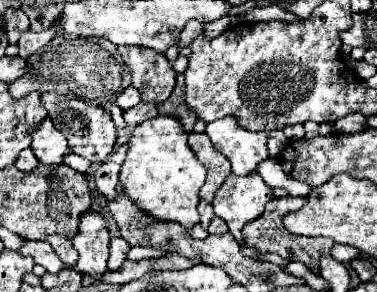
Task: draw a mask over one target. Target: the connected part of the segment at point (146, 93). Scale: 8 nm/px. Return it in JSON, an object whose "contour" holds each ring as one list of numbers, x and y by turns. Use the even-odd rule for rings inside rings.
{"contour":[[118,46,118,52,132,72,132,86,140,92,142,102,168,100,176,84,176,72,164,54,140,46]]}

